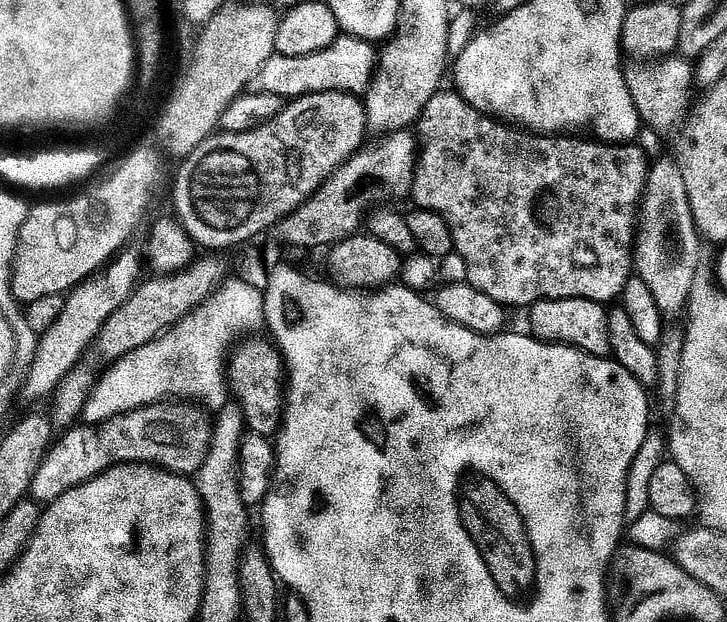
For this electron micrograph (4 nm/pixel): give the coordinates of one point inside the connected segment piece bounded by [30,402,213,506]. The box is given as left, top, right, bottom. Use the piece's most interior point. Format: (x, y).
(175, 436)

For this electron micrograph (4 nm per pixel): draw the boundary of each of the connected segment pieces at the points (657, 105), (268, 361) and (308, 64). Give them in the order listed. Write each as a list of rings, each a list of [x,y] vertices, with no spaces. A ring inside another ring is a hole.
[[[661,58],[655,62],[644,62],[639,66],[629,67],[624,74],[624,81],[628,83],[630,98],[634,98],[634,106],[640,115],[640,123],[645,129],[653,128],[656,132],[675,133],[687,121],[693,107],[692,88],[697,87],[694,68],[687,59],[684,58]]]
[[[260,338],[251,339],[248,342],[250,344],[245,343],[235,351],[226,371],[231,395],[244,411],[247,431],[272,438],[279,433],[282,413],[286,407],[286,365],[275,343],[256,339]]]
[[[340,35],[326,50],[310,54],[306,58],[286,58],[272,56],[258,70],[252,79],[251,87],[262,94],[278,94],[285,98],[310,95],[314,92],[347,92],[363,97],[372,85],[378,52],[369,41],[359,40],[357,36]]]

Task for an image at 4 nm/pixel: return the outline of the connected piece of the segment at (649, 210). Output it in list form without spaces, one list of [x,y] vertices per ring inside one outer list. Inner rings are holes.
[[[675,159],[660,160],[657,164],[655,161],[649,167],[648,185],[644,187],[644,199],[640,202],[634,241],[634,272],[639,280],[646,282],[665,317],[671,318],[679,312],[681,315],[688,307],[696,271],[702,264],[700,244],[702,240],[696,231],[682,170]]]

